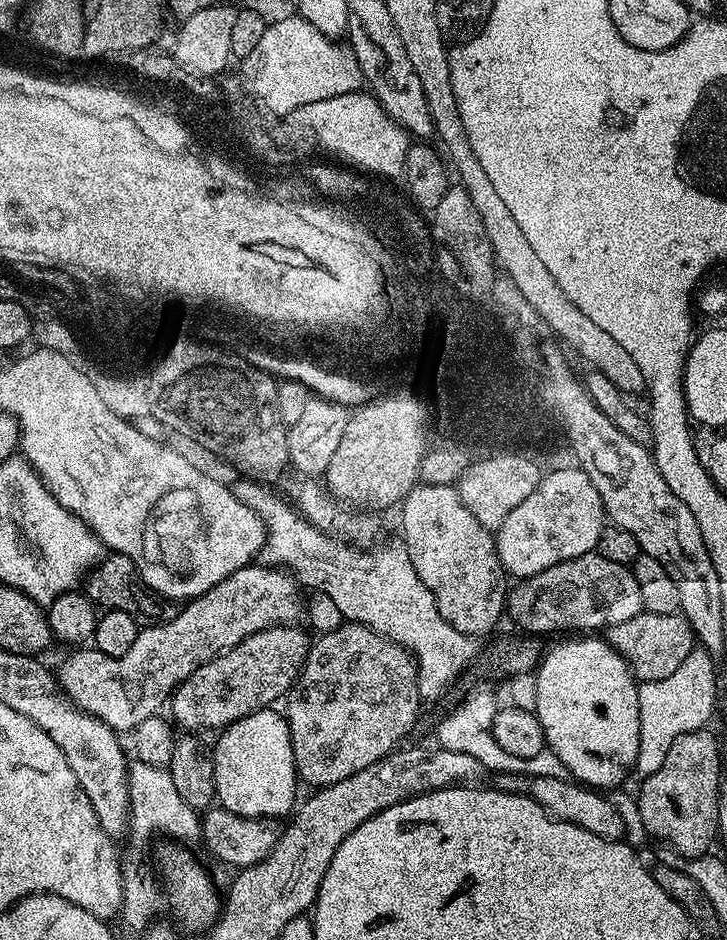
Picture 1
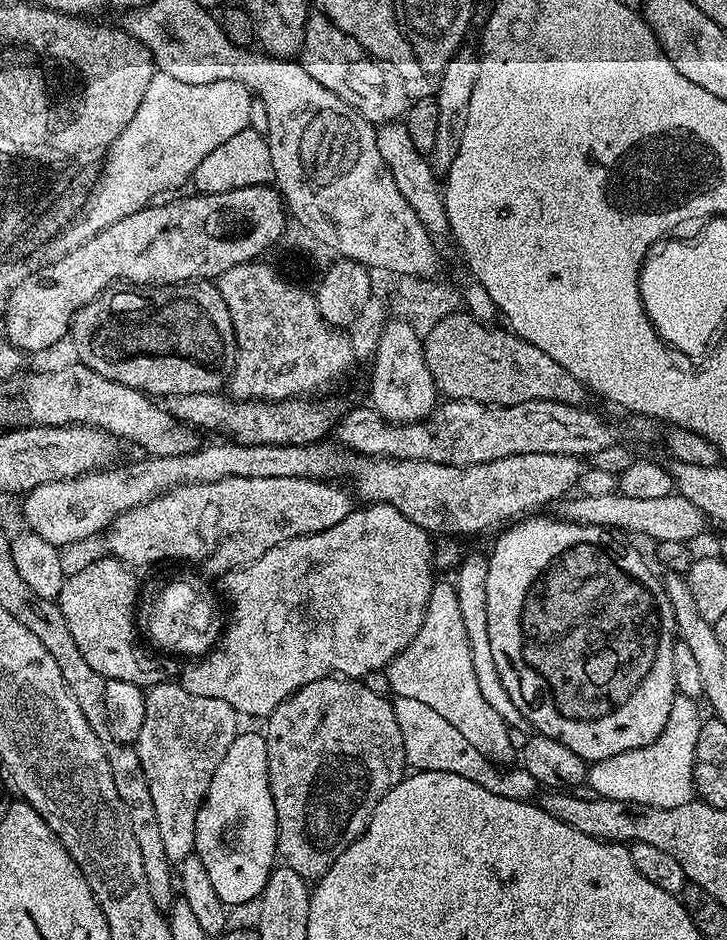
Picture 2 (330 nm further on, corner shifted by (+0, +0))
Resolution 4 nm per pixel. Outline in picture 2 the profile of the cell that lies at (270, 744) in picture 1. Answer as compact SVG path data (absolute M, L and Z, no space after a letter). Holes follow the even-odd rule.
M244 730L230 742L230 750L218 762L218 770L210 778L210 790L206 790L206 798L198 810L194 830L194 854L206 866L210 883L226 906L259 901L278 860L276 834L266 742L259 731Z

